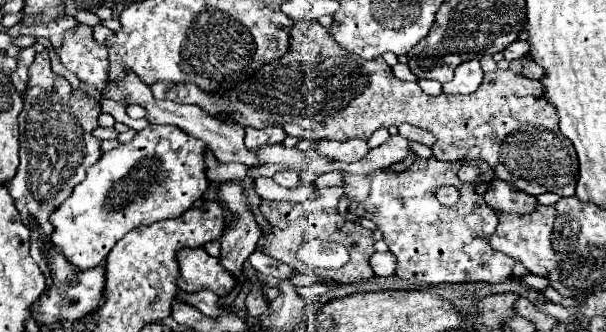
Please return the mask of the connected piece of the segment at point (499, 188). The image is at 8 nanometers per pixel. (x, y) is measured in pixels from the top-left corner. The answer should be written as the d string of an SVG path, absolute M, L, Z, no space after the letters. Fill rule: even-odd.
M493 175L489 181L489 191L483 197L487 205L503 213L527 213L537 205L537 199L533 195L515 189L515 185L499 179L497 175Z

